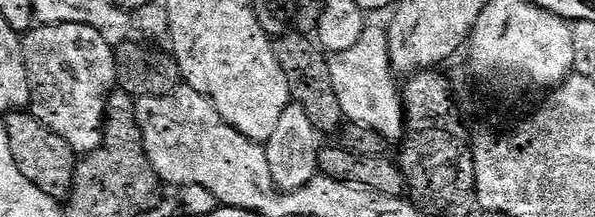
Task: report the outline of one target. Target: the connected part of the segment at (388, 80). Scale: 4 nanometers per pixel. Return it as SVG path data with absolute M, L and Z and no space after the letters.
M367 27L360 35L360 43L348 47L348 51L340 51L329 58L330 74L332 75L332 87L336 91L336 99L340 99L340 111L347 122L359 125L362 129L371 129L382 137L387 137L395 143L401 142L406 128L406 114L402 111L402 94L399 82L396 80L394 68L390 66L388 55L388 39L386 29L374 29Z

